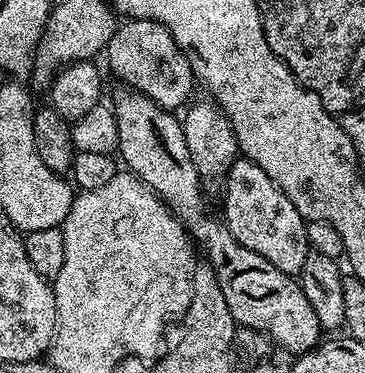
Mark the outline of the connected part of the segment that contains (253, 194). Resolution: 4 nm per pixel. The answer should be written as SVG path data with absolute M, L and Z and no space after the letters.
M238 158L223 181L225 187L225 216L223 223L232 236L247 250L255 250L271 266L294 278L300 277L301 268L309 257L307 222L295 210L291 198L254 160Z

